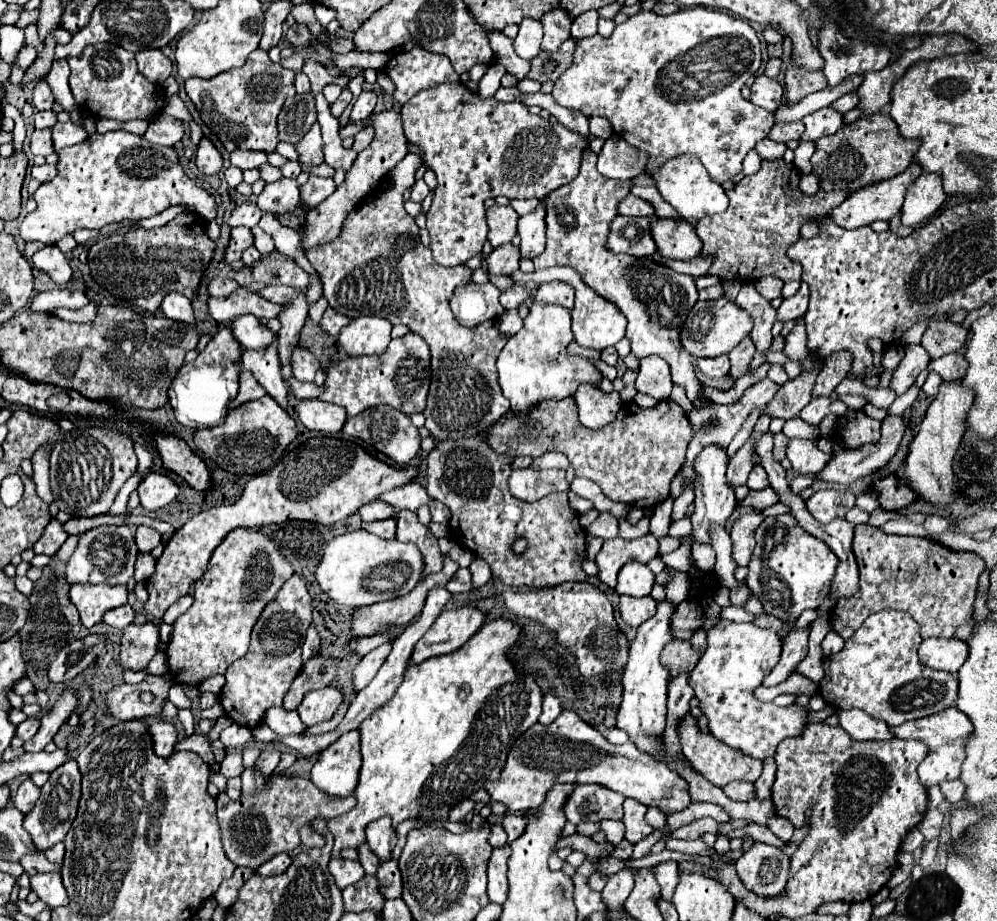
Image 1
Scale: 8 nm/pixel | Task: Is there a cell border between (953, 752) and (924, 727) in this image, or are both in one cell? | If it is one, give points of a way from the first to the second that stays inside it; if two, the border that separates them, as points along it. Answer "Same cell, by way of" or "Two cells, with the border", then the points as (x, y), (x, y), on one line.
Two cells, with the border (930, 751), (939, 749), (939, 746), (955, 741), (957, 738), (967, 737)

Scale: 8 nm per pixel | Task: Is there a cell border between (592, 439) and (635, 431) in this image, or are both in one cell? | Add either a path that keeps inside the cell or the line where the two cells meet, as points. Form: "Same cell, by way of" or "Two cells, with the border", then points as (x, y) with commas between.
Same cell, by way of (626, 437), (632, 428)

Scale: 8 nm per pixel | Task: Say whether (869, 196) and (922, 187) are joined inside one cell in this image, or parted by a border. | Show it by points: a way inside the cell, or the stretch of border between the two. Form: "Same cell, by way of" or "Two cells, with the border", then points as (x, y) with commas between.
Two cells, with the border (900, 213), (901, 208), (904, 204), (905, 192), (907, 191), (907, 188), (909, 188), (909, 186), (911, 186), (911, 184), (924, 171)

